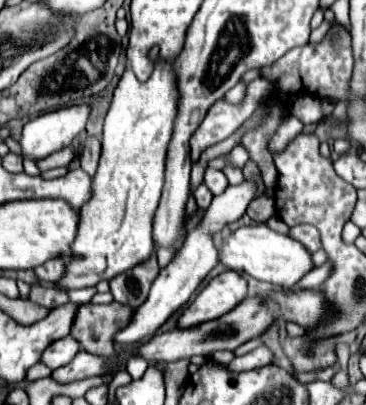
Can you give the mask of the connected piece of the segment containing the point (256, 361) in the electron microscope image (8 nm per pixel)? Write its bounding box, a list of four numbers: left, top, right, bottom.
[225,346,273,372]

